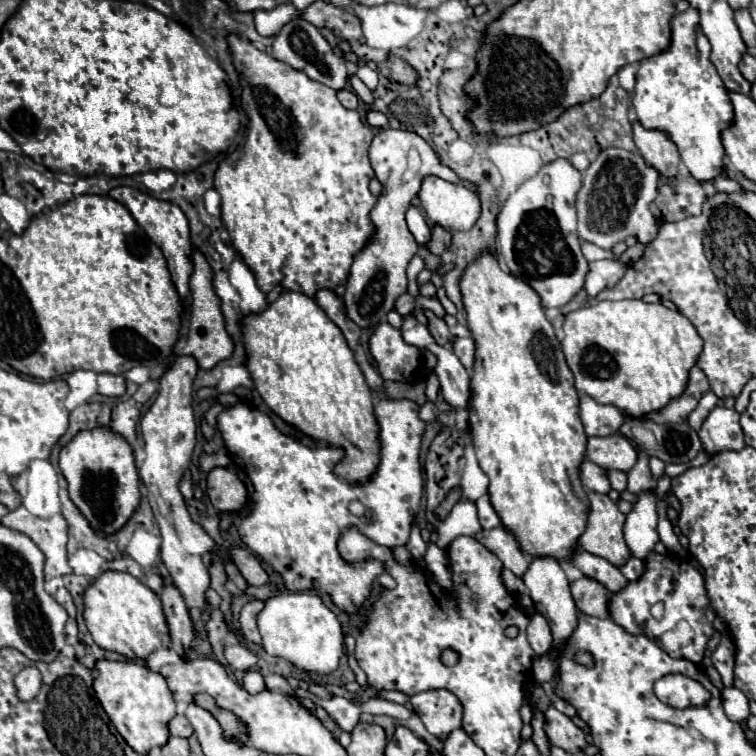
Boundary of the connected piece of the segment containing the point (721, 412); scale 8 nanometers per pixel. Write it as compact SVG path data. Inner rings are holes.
M716 406L708 414L698 434L708 454L716 454L720 450L742 450L746 446L744 432L740 428L740 414L724 406Z

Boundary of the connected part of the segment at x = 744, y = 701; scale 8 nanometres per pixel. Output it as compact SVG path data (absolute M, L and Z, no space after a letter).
M724 688L722 690L722 702L724 702L724 712L732 722L746 722L750 716L748 708L748 698L740 694L738 688Z

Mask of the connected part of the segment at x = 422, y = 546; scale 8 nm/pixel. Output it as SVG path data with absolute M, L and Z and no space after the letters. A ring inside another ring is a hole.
M418 526L412 528L412 534L410 534L410 540L408 540L406 548L412 552L414 558L422 558L426 554L426 542L422 540L422 534L420 534Z

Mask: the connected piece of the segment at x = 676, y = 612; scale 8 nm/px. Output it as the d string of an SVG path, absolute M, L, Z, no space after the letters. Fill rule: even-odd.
M648 554L648 558L644 560L646 568L644 574L640 576L640 580L630 582L624 590L620 590L618 594L612 596L610 600L610 616L616 624L624 626L624 630L628 630L630 634L644 634L648 638L660 638L666 630L672 630L680 620L686 620L692 630L694 630L694 638L690 646L682 648L682 656L684 660L690 660L698 666L702 666L704 660L704 652L708 646L708 640L714 634L714 606L706 594L706 586L704 586L704 576L700 576L700 572L674 558L674 556L662 556L662 554ZM662 602L664 604L664 618L662 620L654 620L650 614L650 606Z

